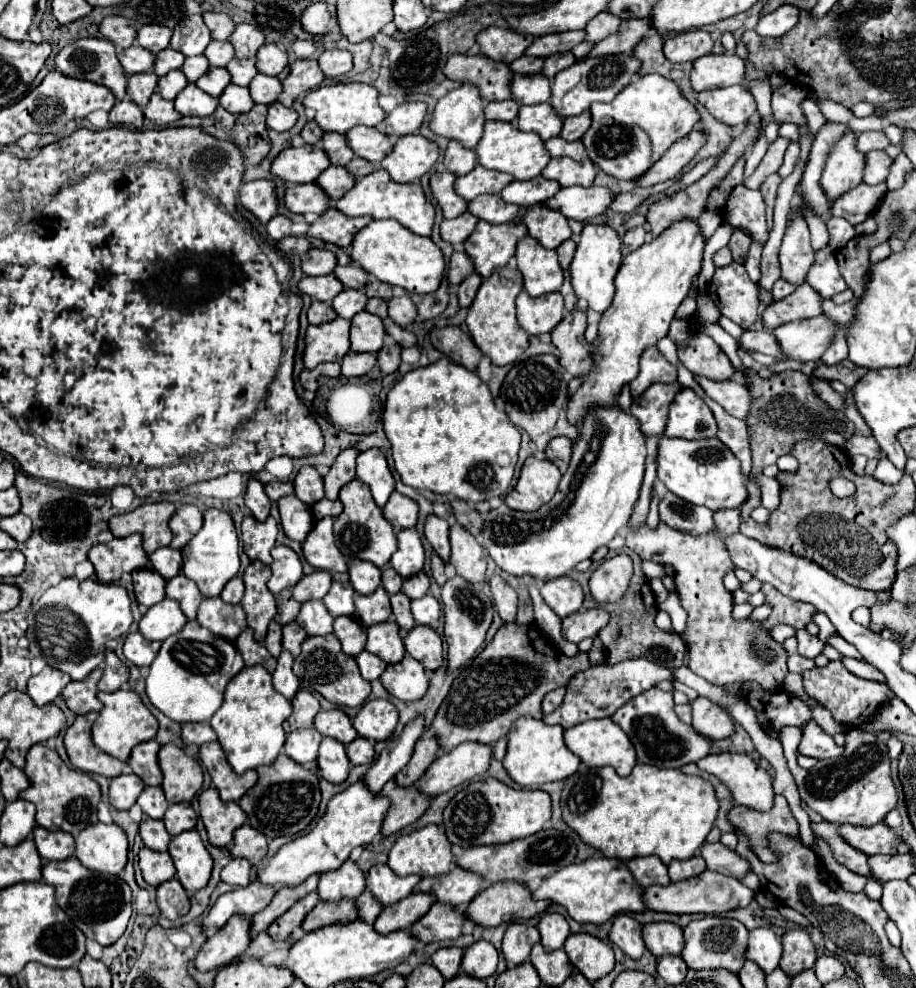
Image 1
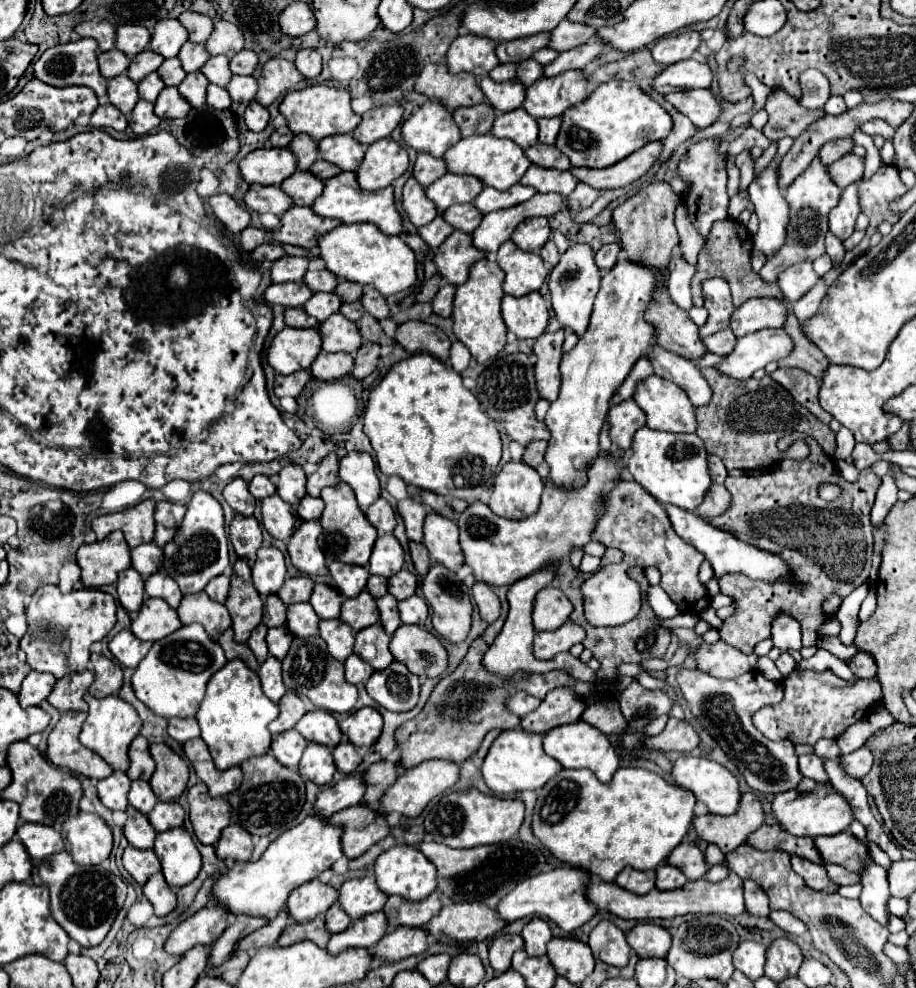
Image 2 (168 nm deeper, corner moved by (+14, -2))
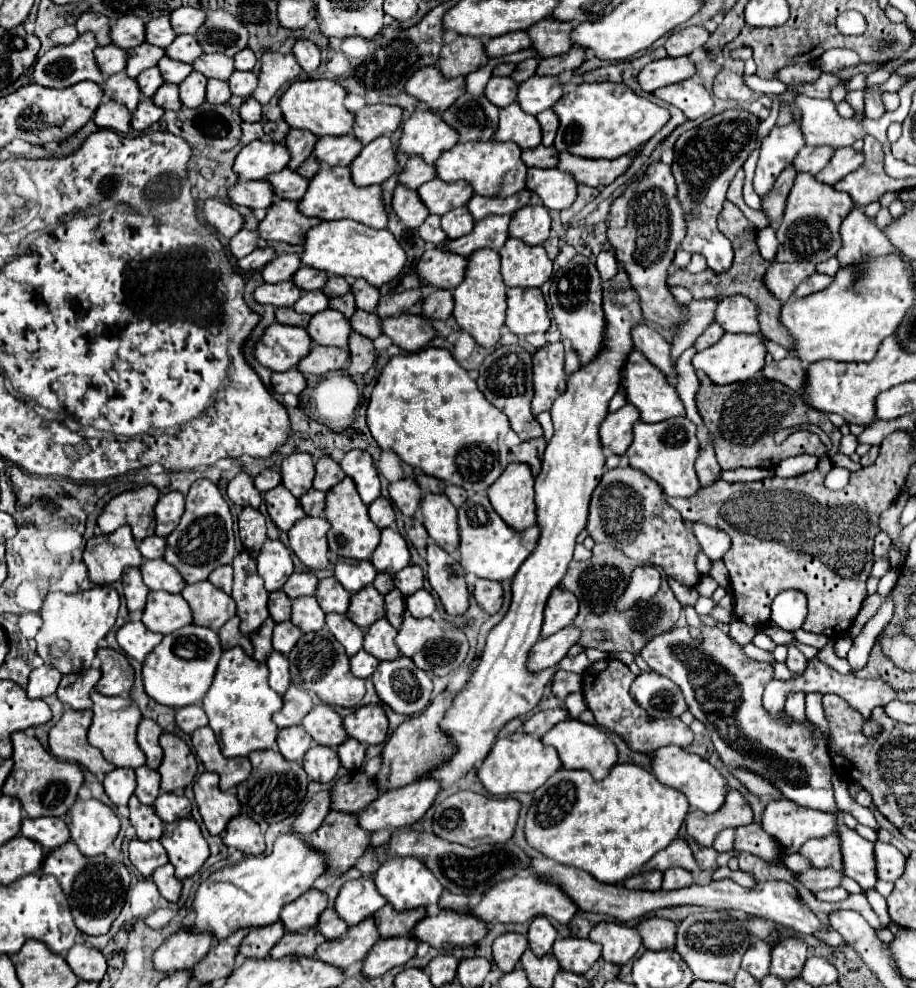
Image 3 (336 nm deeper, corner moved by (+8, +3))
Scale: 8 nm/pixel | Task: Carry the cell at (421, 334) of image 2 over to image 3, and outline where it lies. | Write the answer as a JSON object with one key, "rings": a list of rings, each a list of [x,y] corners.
{"rings":[[[396,314],[382,318],[382,334],[386,334],[398,348],[406,352],[418,352],[436,336],[430,322],[414,314]]]}

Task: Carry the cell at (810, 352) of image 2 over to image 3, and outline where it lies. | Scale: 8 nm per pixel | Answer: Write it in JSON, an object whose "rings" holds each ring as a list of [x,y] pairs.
{"rings":[[[726,202],[724,210],[718,216],[718,230],[732,242],[734,248],[734,264],[728,272],[722,274],[714,274],[714,272],[698,272],[698,274],[690,274],[684,270],[676,270],[668,276],[668,284],[670,286],[684,286],[692,292],[694,300],[702,300],[702,298],[722,298],[722,296],[732,296],[732,294],[742,294],[746,298],[750,298],[756,308],[758,308],[758,322],[760,322],[760,332],[764,332],[770,340],[778,342],[780,346],[784,346],[786,350],[790,350],[790,336],[786,332],[786,328],[782,328],[780,320],[778,320],[778,308],[780,308],[780,300],[774,300],[774,296],[770,296],[770,292],[766,292],[766,286],[762,284],[762,276],[766,272],[766,268],[772,264],[768,260],[764,260],[758,252],[756,246],[756,228],[748,222],[748,218],[732,204]]]}

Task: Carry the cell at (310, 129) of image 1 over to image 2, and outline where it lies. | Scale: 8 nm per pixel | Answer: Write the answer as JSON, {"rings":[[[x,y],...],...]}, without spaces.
{"rings":[[[288,127],[276,129],[276,131],[272,133],[272,137],[270,137],[270,141],[272,141],[274,147],[288,147],[288,145],[292,143],[292,139],[294,139],[294,133],[292,133]]]}

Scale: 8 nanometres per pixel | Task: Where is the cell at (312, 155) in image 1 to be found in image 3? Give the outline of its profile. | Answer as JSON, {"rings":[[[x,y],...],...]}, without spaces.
{"rings":[[[254,140],[238,152],[232,170],[242,180],[264,180],[268,174],[286,168],[288,160],[290,154],[286,152],[284,144]]]}

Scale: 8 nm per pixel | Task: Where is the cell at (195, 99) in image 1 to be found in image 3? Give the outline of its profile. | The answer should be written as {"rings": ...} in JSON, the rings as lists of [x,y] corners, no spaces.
{"rings":[[[164,82],[158,92],[152,96],[154,104],[158,104],[160,108],[164,110],[176,110],[180,104],[180,98],[178,98],[178,86],[176,84],[170,84],[170,82]]]}

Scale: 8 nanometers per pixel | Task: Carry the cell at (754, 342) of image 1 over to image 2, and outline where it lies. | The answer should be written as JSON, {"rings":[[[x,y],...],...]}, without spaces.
{"rings":[[[724,329],[724,331],[714,333],[714,335],[710,335],[710,337],[704,339],[706,349],[710,353],[722,355],[722,357],[726,357],[726,355],[732,353],[732,347],[736,347],[736,341],[738,341],[738,337],[732,333],[732,329]]]}

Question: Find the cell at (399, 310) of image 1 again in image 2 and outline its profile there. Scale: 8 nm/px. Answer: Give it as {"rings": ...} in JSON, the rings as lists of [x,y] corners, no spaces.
{"rings":[[[368,285],[364,287],[362,305],[364,305],[364,309],[366,309],[372,317],[376,317],[378,321],[390,317],[390,309],[388,309],[386,299],[384,299],[376,289],[372,289],[372,287],[368,287]]]}

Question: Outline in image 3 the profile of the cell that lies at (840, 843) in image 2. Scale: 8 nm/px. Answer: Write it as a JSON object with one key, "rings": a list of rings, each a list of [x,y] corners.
{"rings":[[[826,836],[822,840],[808,840],[800,848],[800,856],[804,856],[812,864],[812,868],[834,868],[842,872],[838,836]]]}

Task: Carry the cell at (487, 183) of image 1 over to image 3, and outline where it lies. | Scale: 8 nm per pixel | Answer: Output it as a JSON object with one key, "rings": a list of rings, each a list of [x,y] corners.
{"rings":[[[434,178],[426,184],[422,184],[418,190],[418,196],[420,200],[424,202],[424,206],[428,208],[430,214],[446,214],[450,212],[452,208],[458,208],[458,206],[464,206],[472,192],[470,192],[470,184],[442,184],[442,180]]]}

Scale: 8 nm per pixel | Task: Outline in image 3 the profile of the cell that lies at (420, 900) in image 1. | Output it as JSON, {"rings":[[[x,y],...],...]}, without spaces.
{"rings":[[[366,918],[362,924],[348,928],[344,936],[338,940],[328,940],[318,946],[318,960],[332,964],[340,970],[346,970],[350,964],[364,960],[366,952],[378,942],[378,930],[374,928],[374,918]]]}

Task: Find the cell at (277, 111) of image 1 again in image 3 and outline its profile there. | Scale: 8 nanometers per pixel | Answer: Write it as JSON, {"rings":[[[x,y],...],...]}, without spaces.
{"rings":[[[246,98],[240,106],[240,118],[244,122],[258,122],[262,118],[262,106],[254,98]]]}

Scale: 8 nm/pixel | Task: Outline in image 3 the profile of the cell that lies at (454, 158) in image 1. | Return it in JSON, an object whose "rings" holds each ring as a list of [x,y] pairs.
{"rings":[[[410,156],[406,166],[398,174],[398,184],[404,184],[410,190],[416,190],[418,186],[430,180],[434,180],[434,168],[418,156]]]}

